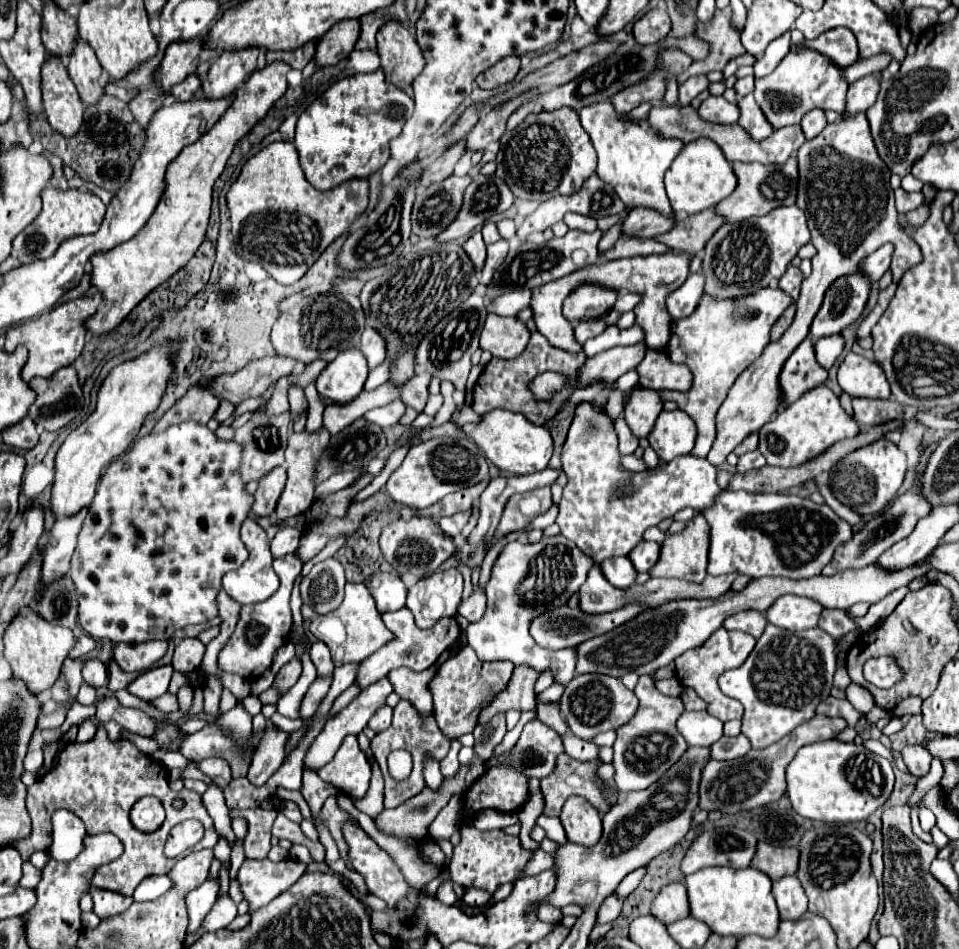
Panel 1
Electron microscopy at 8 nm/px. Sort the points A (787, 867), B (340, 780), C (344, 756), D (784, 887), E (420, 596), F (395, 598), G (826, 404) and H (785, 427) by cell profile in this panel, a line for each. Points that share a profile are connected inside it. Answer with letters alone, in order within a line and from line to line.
A
B C
D
E
F
G H

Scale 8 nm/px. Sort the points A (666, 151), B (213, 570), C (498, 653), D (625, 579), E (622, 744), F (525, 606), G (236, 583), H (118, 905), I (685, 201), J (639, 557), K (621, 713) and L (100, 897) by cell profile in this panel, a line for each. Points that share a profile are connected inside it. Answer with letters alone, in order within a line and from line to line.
A
B
C F
D
E
G
H L
I
J
K

